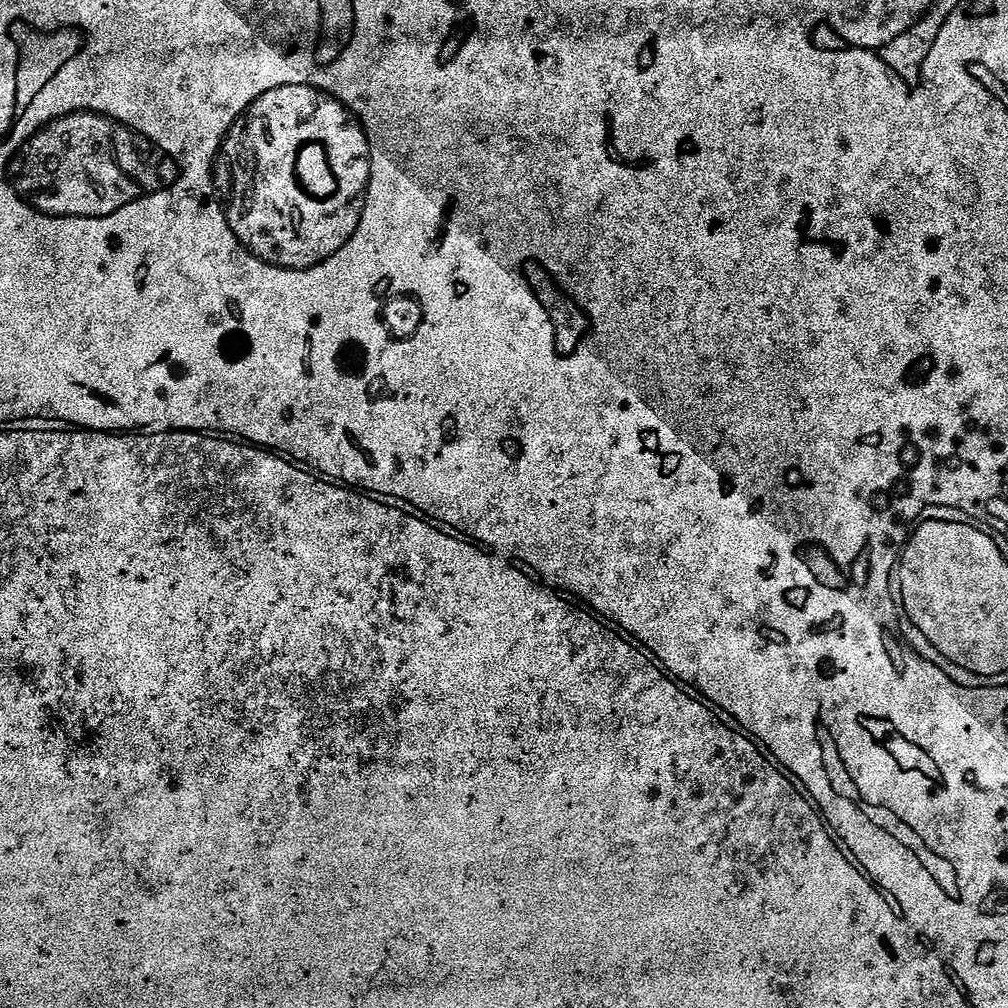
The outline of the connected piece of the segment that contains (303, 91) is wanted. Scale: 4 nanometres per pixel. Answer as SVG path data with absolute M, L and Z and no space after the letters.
M278 86L257 100L254 107L260 112L268 112L268 120L272 120L272 132L268 136L256 136L260 144L260 168L264 168L264 176L268 176L268 184L276 184L272 192L276 196L300 196L300 204L304 208L316 208L312 200L304 200L304 192L296 188L296 180L292 180L292 156L296 156L296 148L304 144L304 140L324 140L328 148L332 148L332 168L336 168L336 176L344 180L344 196L356 196L360 188L364 188L364 180L368 180L368 144L364 144L364 132L352 124L352 116L344 112L344 104L335 100L329 92L314 86Z

